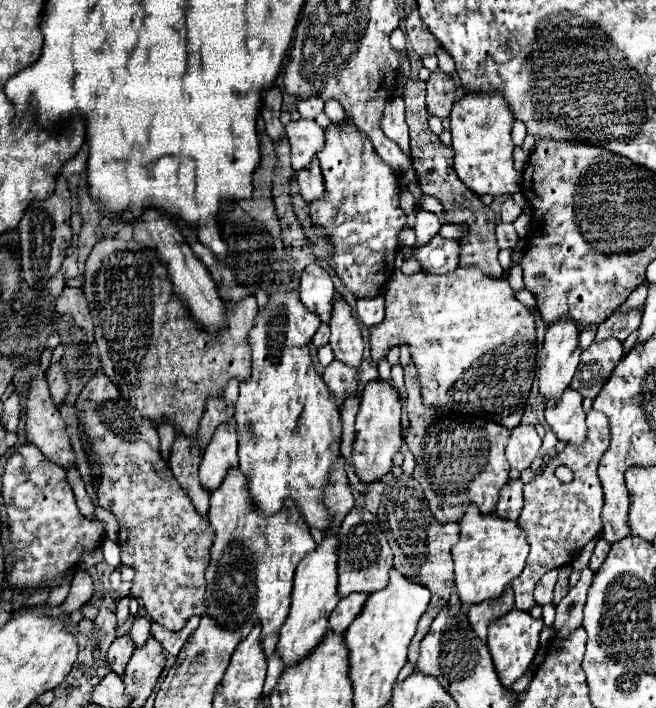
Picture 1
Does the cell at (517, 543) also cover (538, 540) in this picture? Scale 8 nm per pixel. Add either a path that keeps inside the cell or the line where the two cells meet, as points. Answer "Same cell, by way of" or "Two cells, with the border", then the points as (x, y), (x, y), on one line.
Two cells, with the border (510, 587), (511, 582), (521, 575), (530, 552), (527, 537), (522, 529), (520, 529), (517, 521)

